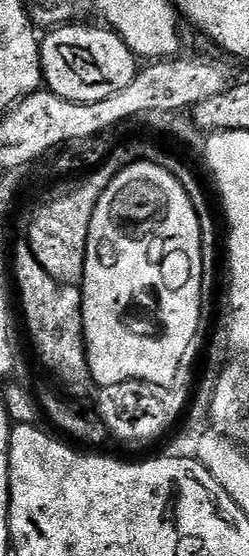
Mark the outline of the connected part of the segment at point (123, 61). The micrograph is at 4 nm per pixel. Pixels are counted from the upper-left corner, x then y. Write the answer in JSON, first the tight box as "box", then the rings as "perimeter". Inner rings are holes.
{"box":[42,22,138,104],"perimeter":[[[71,22],[47,31],[42,41],[42,78],[45,87],[77,104],[100,102],[128,86],[138,75],[134,51],[109,27],[89,28]]]}

